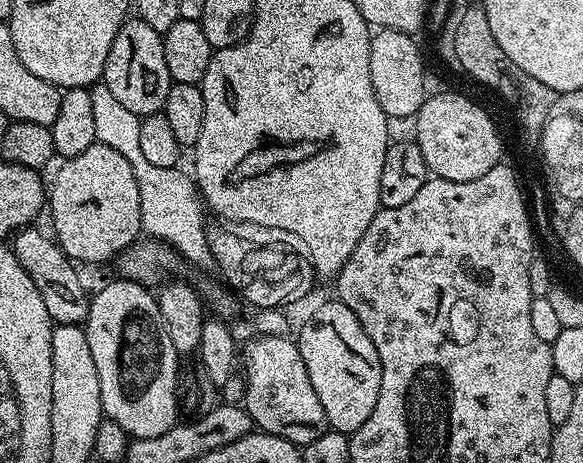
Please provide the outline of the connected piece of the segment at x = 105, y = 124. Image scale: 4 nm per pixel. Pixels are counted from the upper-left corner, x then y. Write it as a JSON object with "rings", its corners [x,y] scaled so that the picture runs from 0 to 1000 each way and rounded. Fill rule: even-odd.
{"rings":[[[175,177],[154,197],[154,220],[161,244],[161,289],[170,309],[202,324],[230,367],[237,384],[237,436],[240,438],[240,488],[249,512],[259,514],[290,538],[300,540],[336,579],[350,587],[372,585],[370,559],[364,553],[360,501],[350,495],[350,458],[353,443],[340,421],[336,391],[314,371],[314,361],[286,363],[262,359],[250,343],[244,315],[237,307],[237,281],[242,253],[230,248]]]}

